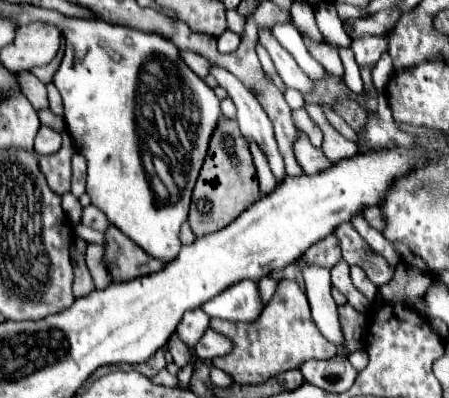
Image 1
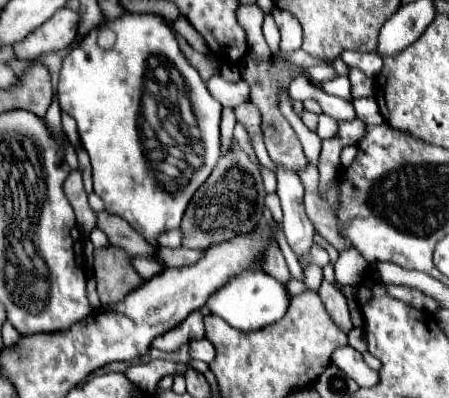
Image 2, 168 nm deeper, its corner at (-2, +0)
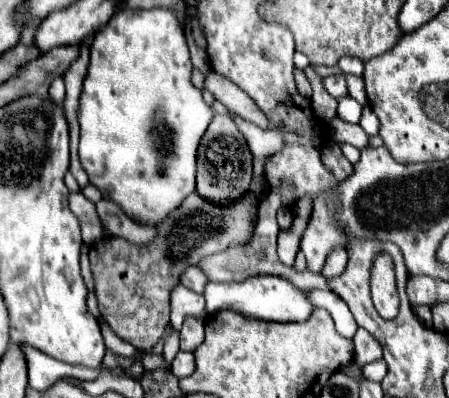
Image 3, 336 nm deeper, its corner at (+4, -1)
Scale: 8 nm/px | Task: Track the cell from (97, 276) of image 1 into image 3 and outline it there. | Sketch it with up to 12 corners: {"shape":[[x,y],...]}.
{"shape":[[192,192],[148,246],[92,244],[102,318],[150,350],[170,288],[196,260],[246,242],[258,200]]}

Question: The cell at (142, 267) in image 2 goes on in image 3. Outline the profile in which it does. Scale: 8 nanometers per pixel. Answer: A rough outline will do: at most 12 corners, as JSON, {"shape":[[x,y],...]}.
{"shape":[[182,284],[170,293],[170,324],[206,317],[204,296]]}

